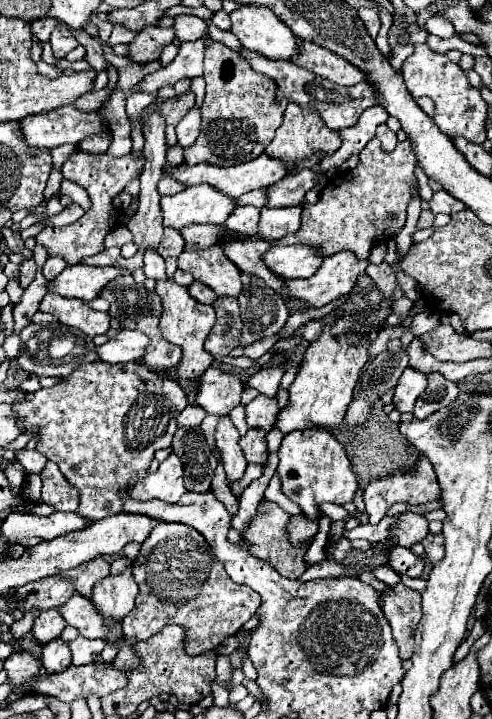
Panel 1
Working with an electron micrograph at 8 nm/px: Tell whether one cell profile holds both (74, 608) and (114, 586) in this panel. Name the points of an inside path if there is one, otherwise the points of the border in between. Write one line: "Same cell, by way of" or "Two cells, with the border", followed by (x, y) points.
Two cells, with the border (92, 598), (94, 604), (98, 607), (99, 613), (102, 613), (103, 617), (106, 617), (108, 620), (110, 620), (110, 625), (112, 629), (105, 640)

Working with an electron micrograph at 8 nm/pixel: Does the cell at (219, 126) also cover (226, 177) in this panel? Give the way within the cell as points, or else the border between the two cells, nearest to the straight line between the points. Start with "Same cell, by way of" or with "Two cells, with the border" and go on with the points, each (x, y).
Two cells, with the border (184, 163), (188, 164), (188, 166), (206, 163), (227, 168), (242, 165), (244, 162), (254, 161), (260, 154), (265, 153)

